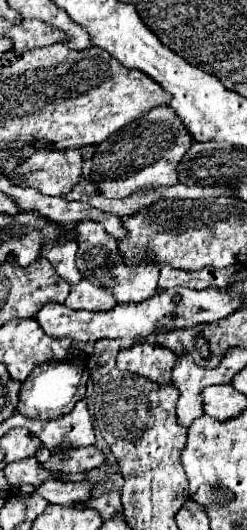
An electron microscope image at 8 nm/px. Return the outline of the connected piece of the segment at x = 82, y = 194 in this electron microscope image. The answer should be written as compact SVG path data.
M84 177L78 181L78 185L66 197L68 197L68 201L82 201L82 203L88 203L88 205L104 211L104 195L100 195L94 181L88 181Z

